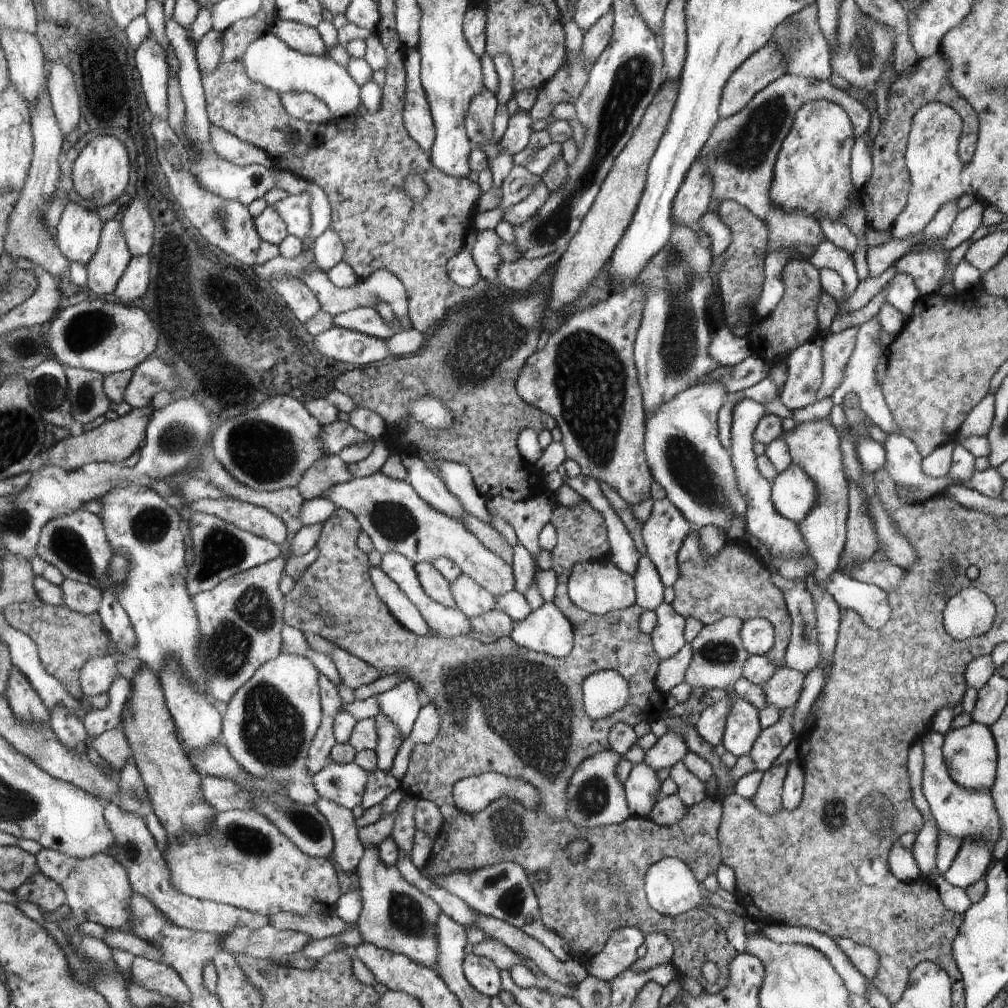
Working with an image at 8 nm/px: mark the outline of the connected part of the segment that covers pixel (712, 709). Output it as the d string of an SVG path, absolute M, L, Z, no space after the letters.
M727 695L695 717L695 729L710 746L722 744L728 712L730 712L730 698Z

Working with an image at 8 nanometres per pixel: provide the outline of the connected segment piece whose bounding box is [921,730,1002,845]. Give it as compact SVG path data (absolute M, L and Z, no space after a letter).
M930 730L921 738L921 741L925 758L922 790L936 824L940 824L944 834L956 836L958 839L984 838L988 844L995 845L1002 832L1002 822L994 808L992 794L988 790L974 792L974 790L962 788L952 780L950 774L946 772L944 758L942 758L943 734Z

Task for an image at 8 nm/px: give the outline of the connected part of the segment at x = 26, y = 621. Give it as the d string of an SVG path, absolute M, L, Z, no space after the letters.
M14 602L6 606L2 614L14 630L23 632L34 641L44 670L50 676L54 676L70 696L81 699L84 696L79 682L82 666L91 657L108 655L108 646L110 646L109 633L105 630L98 613L84 615L45 602L42 602L42 606Z

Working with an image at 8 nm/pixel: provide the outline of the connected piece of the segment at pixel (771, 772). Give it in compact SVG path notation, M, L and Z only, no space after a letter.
M788 765L771 766L763 772L763 779L760 782L760 786L753 792L748 793L750 802L760 812L764 812L768 816L782 812L783 786L787 770Z

